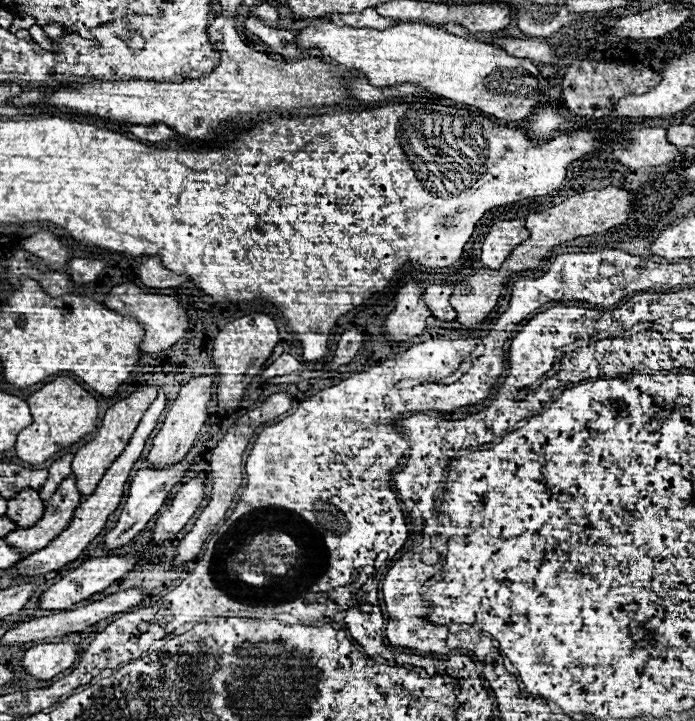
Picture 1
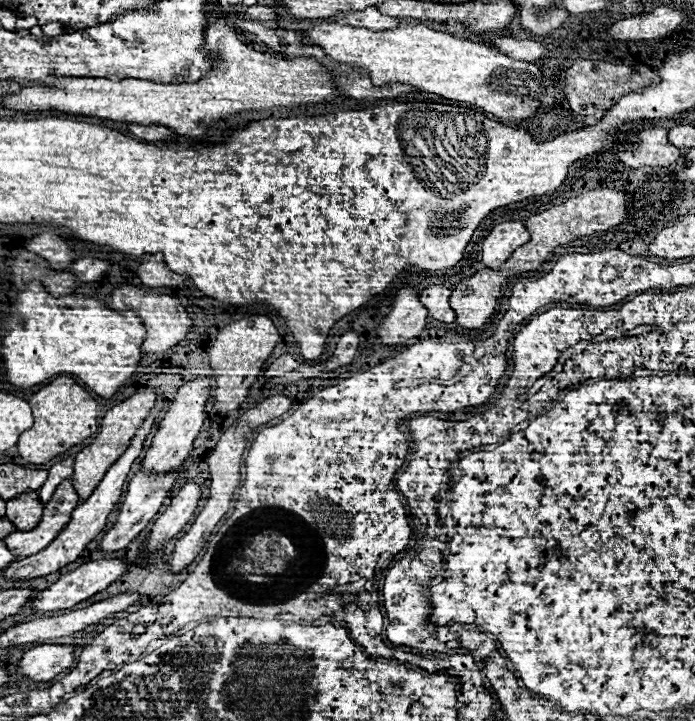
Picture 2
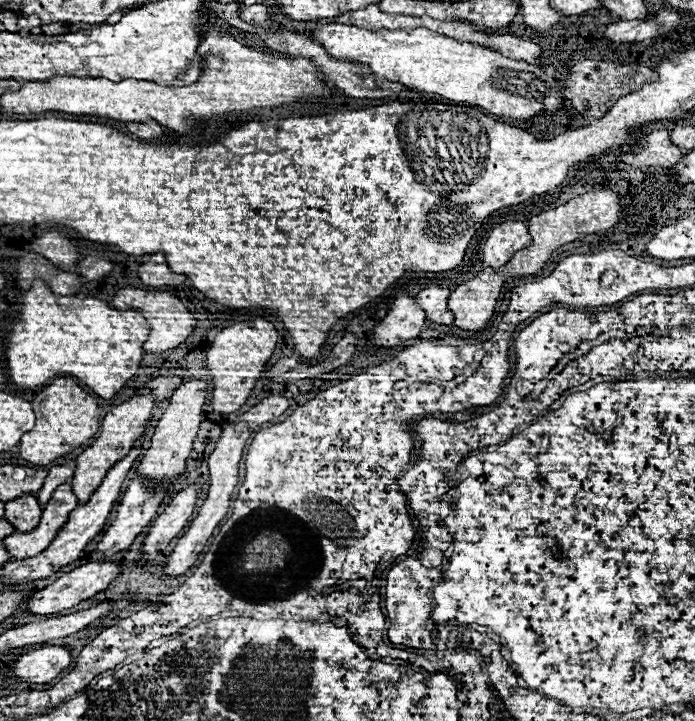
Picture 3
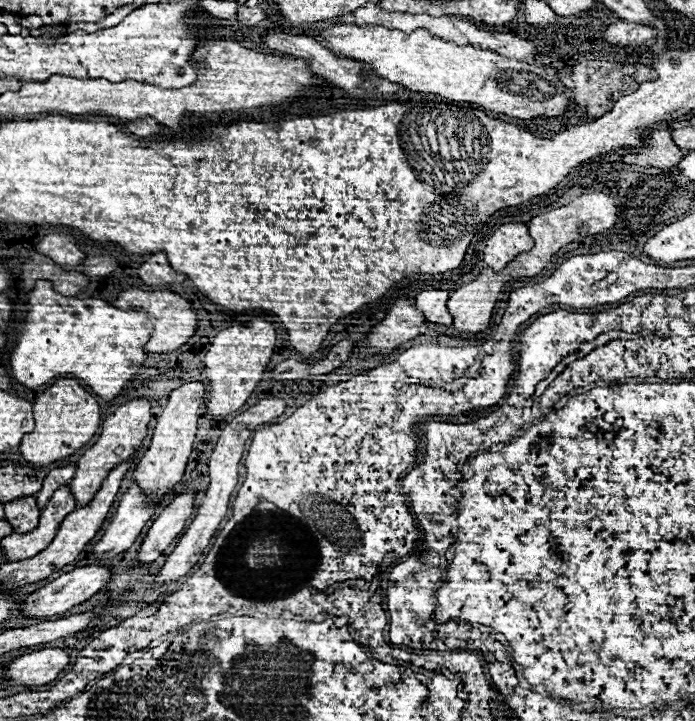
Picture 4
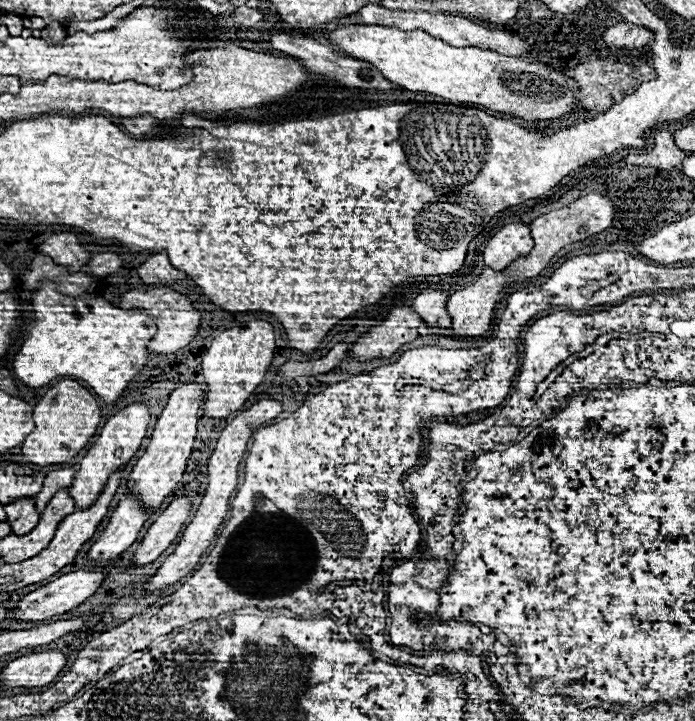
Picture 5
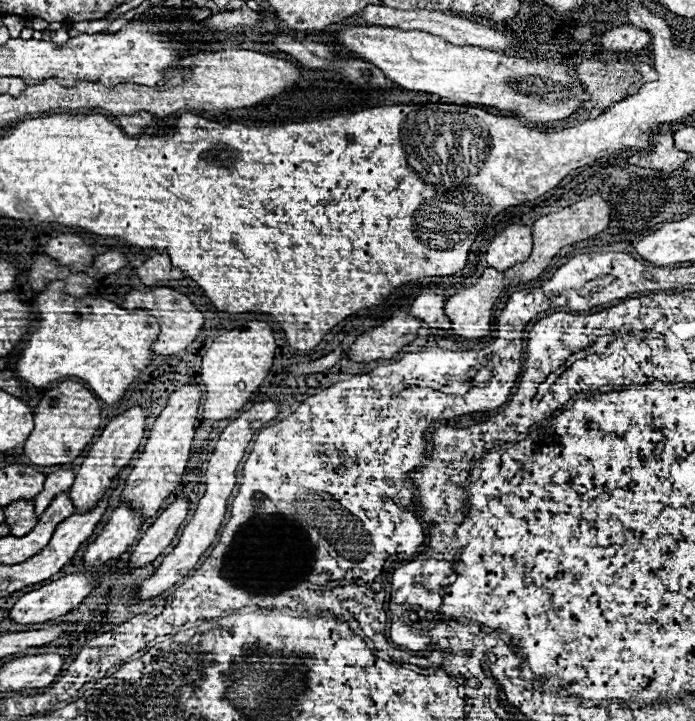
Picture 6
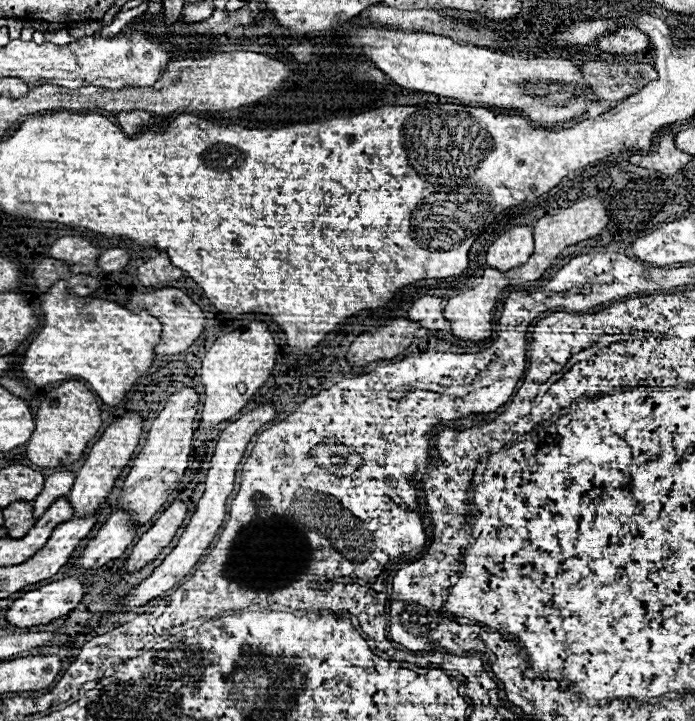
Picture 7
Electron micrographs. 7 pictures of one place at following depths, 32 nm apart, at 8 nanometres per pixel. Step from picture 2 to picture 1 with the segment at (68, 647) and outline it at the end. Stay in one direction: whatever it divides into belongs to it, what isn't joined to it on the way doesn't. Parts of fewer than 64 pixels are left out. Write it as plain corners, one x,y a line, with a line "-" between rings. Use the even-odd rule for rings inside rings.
50,642
36,644
24,654
24,668
38,680
50,680
62,670
70,668
78,658
80,646
74,642

